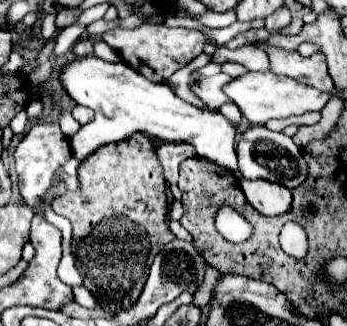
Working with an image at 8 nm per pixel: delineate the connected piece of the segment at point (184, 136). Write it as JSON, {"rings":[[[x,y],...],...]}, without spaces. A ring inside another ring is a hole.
{"rings":[[[97,57],[73,59],[61,67],[61,81],[73,101],[79,105],[91,107],[95,117],[91,123],[83,125],[71,139],[71,153],[75,159],[83,161],[97,147],[107,143],[117,143],[129,139],[129,135],[143,133],[167,143],[191,143],[197,149],[197,155],[221,165],[225,169],[237,169],[235,157],[235,127],[219,111],[199,109],[177,95],[167,87],[167,83],[151,83],[147,77],[141,77],[139,71],[133,71],[127,63],[107,63]]]}

